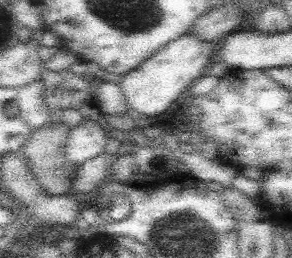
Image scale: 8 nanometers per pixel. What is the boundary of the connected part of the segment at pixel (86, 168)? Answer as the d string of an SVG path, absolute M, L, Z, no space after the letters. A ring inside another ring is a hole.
M103 152L87 163L81 164L74 172L72 191L75 193L85 192L87 194L91 190L98 189L98 185L110 177L112 166L118 160L119 154Z

